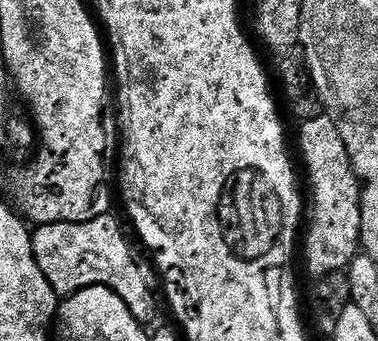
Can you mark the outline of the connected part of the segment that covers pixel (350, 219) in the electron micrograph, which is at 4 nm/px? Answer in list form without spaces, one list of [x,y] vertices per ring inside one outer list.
[[[327,116],[307,119],[300,130],[300,150],[304,153],[304,162],[308,165],[308,182],[312,185],[312,219],[307,219],[306,233],[302,238],[302,254],[304,250],[304,262],[312,276],[325,274],[339,274],[347,271],[352,259],[361,249],[360,225],[362,224],[362,212],[360,211],[360,182],[356,179],[356,173],[352,162],[348,159],[346,148],[342,144],[342,136],[334,124],[334,120]]]

